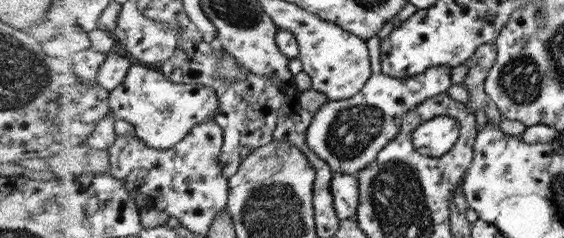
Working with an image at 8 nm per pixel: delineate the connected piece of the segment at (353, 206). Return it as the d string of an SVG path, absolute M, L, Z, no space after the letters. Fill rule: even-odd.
M335 172L332 179L332 192L337 217L341 220L354 219L361 202L360 182L357 175Z

